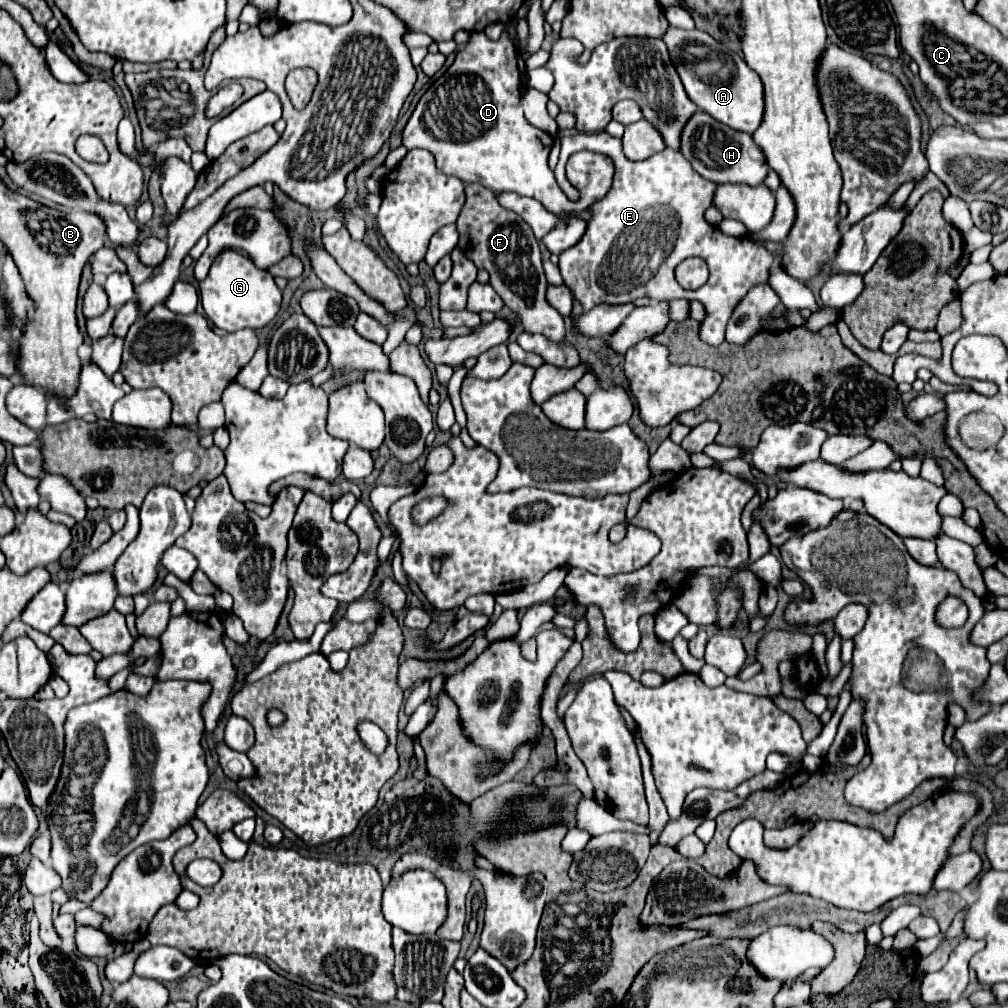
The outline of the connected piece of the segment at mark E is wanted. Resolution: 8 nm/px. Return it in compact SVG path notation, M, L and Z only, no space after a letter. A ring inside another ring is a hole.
M607 132L565 136L554 175L559 188L570 200L577 201L579 192L567 180L566 163L569 156L579 150L609 154L615 162L615 178L609 194L591 206L593 218L587 224L585 236L575 248L559 256L561 276L573 290L573 296L585 310L603 302L627 304L641 296L653 300L699 300L707 308L707 318L700 322L699 337L711 346L719 346L735 304L743 300L749 288L769 280L775 256L749 238L733 238L723 234L717 226L707 224L703 212L711 206L717 186L699 176L679 150L665 148L643 162L633 162L623 154L621 140ZM691 256L703 258L709 266L709 280L699 290L685 290L675 280L675 268Z

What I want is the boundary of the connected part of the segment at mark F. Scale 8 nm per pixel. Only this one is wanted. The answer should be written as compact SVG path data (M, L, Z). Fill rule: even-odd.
M469 184L465 194L467 202L457 220L459 250L477 268L485 268L489 272L489 284L503 298L505 306L509 306L519 316L523 330L543 334L553 342L561 342L565 336L565 324L559 312L547 304L545 292L549 284L541 266L539 242L531 228L523 222L521 216L515 216L515 212L503 208L497 202L493 190L481 184Z

